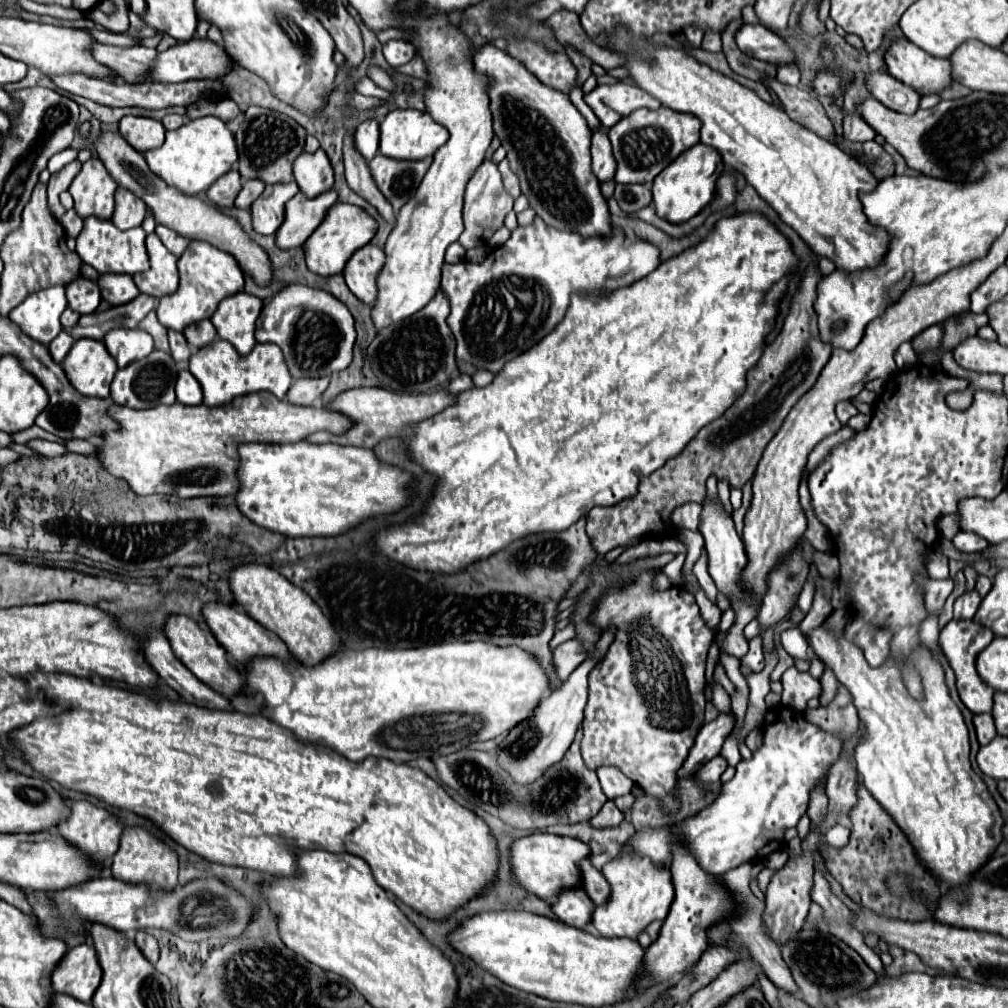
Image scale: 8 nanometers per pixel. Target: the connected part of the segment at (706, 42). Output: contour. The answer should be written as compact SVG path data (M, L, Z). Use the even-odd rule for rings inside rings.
M707 31L705 33L705 39L703 39L703 43L701 43L701 47L705 49L705 51L721 51L721 35L717 33L717 31Z

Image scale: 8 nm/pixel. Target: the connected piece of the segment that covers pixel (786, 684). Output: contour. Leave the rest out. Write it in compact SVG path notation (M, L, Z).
M789 667L783 673L781 683L783 683L781 703L799 713L807 709L807 701L811 697L819 697L821 693L821 683L811 673L801 673L795 667Z

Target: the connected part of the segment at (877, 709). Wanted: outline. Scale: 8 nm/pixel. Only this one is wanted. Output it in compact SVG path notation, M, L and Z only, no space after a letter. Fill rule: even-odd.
M825 625L811 629L807 641L811 651L825 663L825 667L835 673L841 685L845 685L853 695L853 705L857 707L863 725L863 735L855 745L855 763L859 775L863 777L863 785L877 801L881 801L883 809L905 831L919 859L931 873L937 873L937 877L941 877L949 887L965 883L967 877L977 871L1001 843L1003 819L983 779L977 775L975 781L975 773L969 763L969 729L963 721L959 707L949 695L941 661L933 655L931 649L921 643L913 649L907 663L911 663L923 683L923 699L915 699L903 683L903 663L893 655L889 655L889 659L881 667L873 669L865 661L859 645L849 641L845 633L835 633Z

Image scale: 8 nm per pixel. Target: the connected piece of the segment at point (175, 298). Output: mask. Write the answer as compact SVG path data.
M191 241L185 253L179 257L177 267L179 267L179 277L181 277L179 289L171 295L161 297L159 307L157 307L159 323L167 329L183 331L183 327L191 323L209 319L215 313L221 299L239 293L245 285L245 273L239 261L231 257L231 253L225 253L209 245L207 241Z

